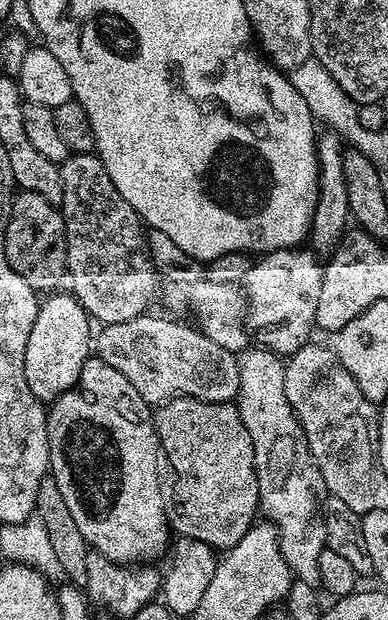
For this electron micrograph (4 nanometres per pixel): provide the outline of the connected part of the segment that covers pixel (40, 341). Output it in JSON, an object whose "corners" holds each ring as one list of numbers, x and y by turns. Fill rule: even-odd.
{"corners":[[50,292,41,299,36,324,32,324,32,332,28,336,28,348,24,348,24,377,28,380,28,388,32,388,32,396,36,396,44,404,55,402,61,394,74,387,86,359,92,354,92,319,73,294,62,293]]}

